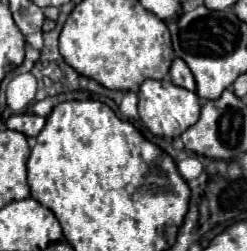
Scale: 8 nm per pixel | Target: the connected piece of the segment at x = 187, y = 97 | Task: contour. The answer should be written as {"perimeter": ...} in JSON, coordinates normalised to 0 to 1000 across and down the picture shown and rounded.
{"perimeter":[[[676,311],[587,319],[563,351],[563,470],[628,542],[676,542],[676,550],[733,542],[765,502],[781,502],[806,478],[806,446],[814,446],[806,382],[773,359],[709,343]]]}

